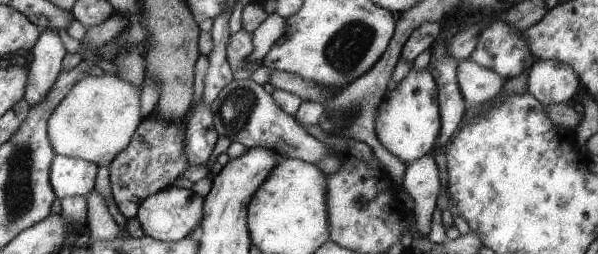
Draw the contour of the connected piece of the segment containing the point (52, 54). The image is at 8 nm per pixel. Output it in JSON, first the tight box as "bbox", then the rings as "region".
{"bbox":[23,28,65,108],"region":[[[40,28],[42,33],[38,36],[36,43],[30,49],[33,59],[27,63],[27,80],[23,98],[30,108],[37,106],[46,97],[48,90],[53,86],[56,76],[61,70],[61,61],[64,57],[65,50],[60,43],[60,39],[49,29]]]}

